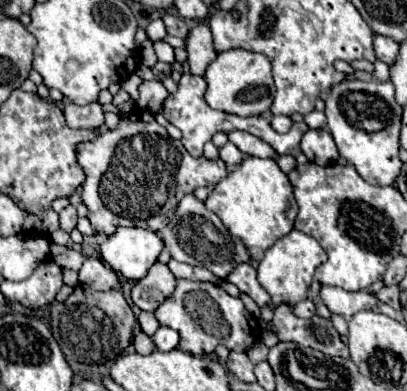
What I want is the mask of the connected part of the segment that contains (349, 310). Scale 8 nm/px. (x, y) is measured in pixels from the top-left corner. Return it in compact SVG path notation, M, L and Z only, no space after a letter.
M322 286L320 298L324 300L324 304L328 306L330 312L340 314L346 320L360 310L370 310L370 308L380 304L380 300L366 290L348 292L348 290L342 290L342 288L332 288L332 286Z

